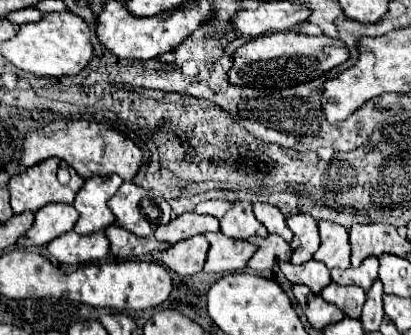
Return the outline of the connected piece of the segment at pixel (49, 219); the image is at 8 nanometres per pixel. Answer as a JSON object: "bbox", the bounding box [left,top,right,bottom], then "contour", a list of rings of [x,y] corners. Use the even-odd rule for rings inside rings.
{"bbox":[18,204,78,246],"contour":[[[46,204],[36,212],[36,220],[32,228],[18,240],[18,246],[46,246],[52,238],[74,228],[78,220],[78,212],[70,204]]]}

